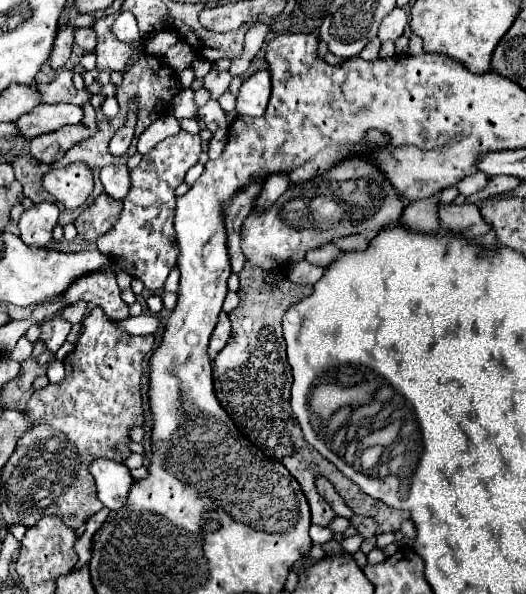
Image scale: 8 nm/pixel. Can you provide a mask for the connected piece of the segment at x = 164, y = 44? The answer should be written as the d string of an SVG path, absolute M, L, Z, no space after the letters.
M157 32L147 42L147 52L155 56L163 56L175 42L179 42L181 36L177 32Z

